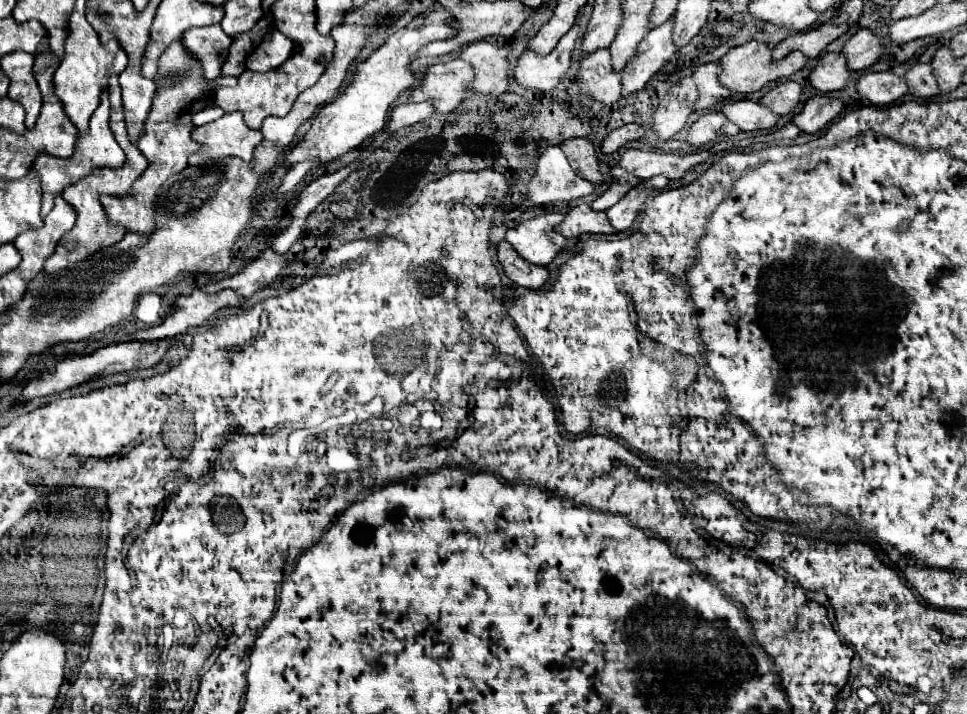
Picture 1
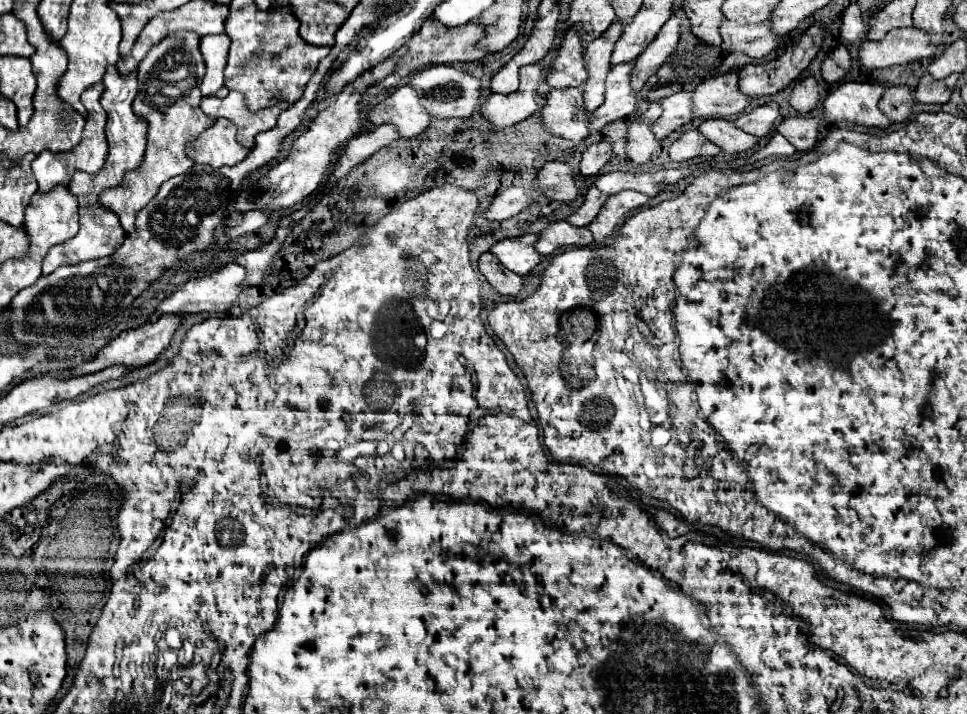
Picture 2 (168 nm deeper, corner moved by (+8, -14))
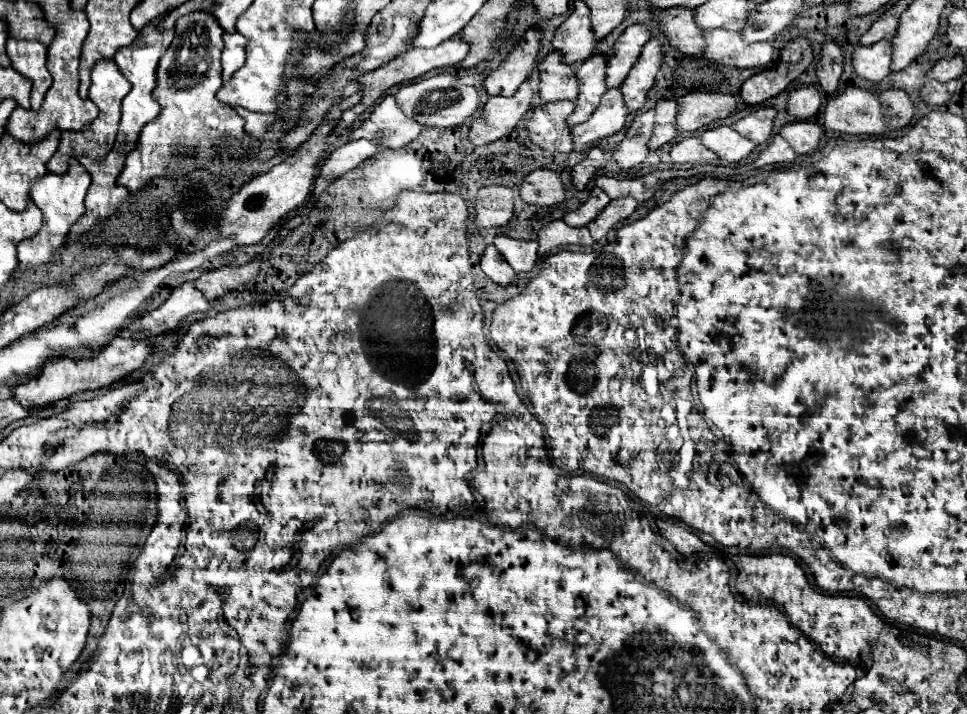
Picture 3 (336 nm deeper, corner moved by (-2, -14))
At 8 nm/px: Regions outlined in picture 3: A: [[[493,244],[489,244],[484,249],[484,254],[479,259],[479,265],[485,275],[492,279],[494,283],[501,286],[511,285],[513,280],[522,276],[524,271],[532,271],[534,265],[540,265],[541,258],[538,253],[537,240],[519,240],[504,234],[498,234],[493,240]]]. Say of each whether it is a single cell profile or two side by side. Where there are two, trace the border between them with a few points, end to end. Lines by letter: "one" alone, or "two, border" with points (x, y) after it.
A: two, border (493, 243), (505, 260), (518, 276)

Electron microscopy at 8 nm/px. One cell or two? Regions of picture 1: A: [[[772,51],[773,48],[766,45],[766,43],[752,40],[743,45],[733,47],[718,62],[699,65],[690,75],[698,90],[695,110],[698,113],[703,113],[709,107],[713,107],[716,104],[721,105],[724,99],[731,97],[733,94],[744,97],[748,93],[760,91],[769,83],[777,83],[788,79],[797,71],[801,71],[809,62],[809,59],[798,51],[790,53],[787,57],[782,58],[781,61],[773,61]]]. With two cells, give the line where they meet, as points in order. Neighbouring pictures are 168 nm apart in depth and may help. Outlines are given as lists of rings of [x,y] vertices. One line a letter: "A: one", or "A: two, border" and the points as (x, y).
A: two, border (717, 62), (720, 66), (718, 81), (733, 93)

